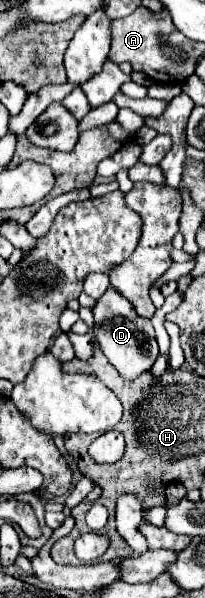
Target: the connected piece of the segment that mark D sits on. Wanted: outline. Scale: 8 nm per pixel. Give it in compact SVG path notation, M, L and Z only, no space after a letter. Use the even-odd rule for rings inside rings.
M109 288L97 300L93 308L93 316L95 316L95 342L99 342L103 354L119 370L121 376L133 380L153 366L153 362L159 356L159 346L155 342L151 320L141 318L131 306L131 302L125 300L125 296L119 296L115 288Z

